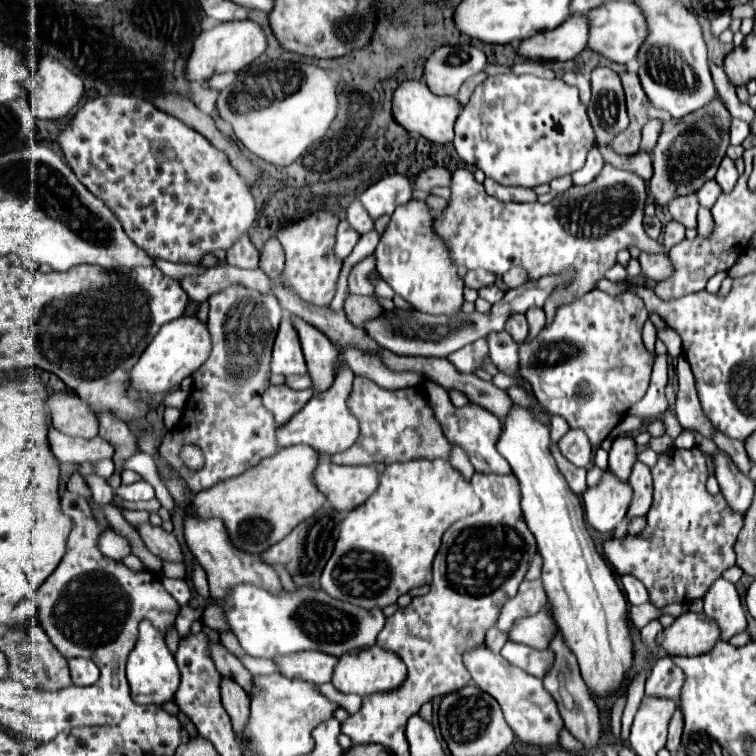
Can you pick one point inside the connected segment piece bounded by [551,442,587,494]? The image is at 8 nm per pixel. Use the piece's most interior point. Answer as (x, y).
(575, 476)

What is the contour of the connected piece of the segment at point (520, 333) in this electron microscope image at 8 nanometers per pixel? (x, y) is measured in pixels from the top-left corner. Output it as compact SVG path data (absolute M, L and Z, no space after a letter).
M515 312L513 316L509 316L509 320L507 320L507 324L505 324L505 330L513 336L513 340L515 340L515 342L519 342L519 344L521 344L521 340L525 340L525 338L527 338L527 334L529 334L525 314Z

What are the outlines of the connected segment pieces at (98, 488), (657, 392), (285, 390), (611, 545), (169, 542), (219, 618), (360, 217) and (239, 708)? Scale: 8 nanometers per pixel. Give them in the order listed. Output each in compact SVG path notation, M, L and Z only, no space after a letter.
M87 476L85 482L89 484L91 494L93 494L93 498L95 498L97 504L99 502L101 504L109 504L113 500L113 488L109 486L109 482L105 478L101 478L101 476Z
M668 354L657 355L645 398L631 407L628 414L653 420L657 418L657 414L667 410L667 398L665 398L665 386L668 384L667 356Z
M287 384L281 386L271 386L265 394L263 394L263 404L267 410L273 412L277 426L285 424L291 420L293 414L297 414L313 396L313 390L293 390Z
M697 446L691 450L671 448L659 454L659 462L651 468L651 474L655 492L645 530L637 536L613 536L605 540L603 552L619 574L633 574L645 584L649 602L657 608L673 602L689 604L703 598L709 584L735 564L733 544L745 516L729 512L729 504L725 504L721 494L711 496L705 490L709 476L707 458Z
M149 522L139 526L137 530L139 530L145 546L161 560L165 560L165 562L183 562L185 560L185 554L173 534L165 532L163 528L151 526Z
M211 602L211 604L208 604L207 608L203 610L201 622L203 622L207 628L215 630L215 632L231 632L229 624L225 624L223 608L221 608L219 604L215 604L215 602Z
M359 200L351 202L349 208L347 208L347 222L359 232L359 234L365 234L365 232L371 232L373 230L373 218L365 212L365 208L361 206Z
M223 678L221 698L231 718L233 732L241 732L241 728L245 728L245 720L249 720L249 696L245 696L245 690L237 682Z

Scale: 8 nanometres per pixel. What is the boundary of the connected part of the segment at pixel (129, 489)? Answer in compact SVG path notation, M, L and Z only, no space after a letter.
M141 480L141 482L135 482L135 484L121 484L115 490L115 494L119 498L123 498L123 500L137 502L137 500L151 500L155 496L155 490L153 490L153 486L149 482Z

